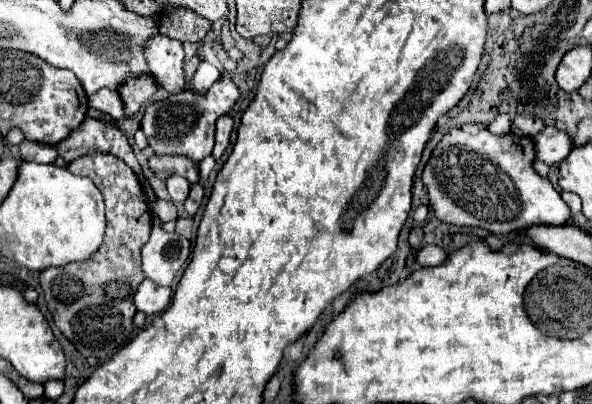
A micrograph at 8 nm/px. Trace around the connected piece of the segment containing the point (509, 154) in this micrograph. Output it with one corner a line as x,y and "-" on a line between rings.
485,124
477,126
477,134
451,128
423,170
423,184
429,192
429,206
435,218
453,226
483,228
491,234
517,232
529,224
565,224
571,218
567,204
553,184
533,168
533,140
513,132
497,136

